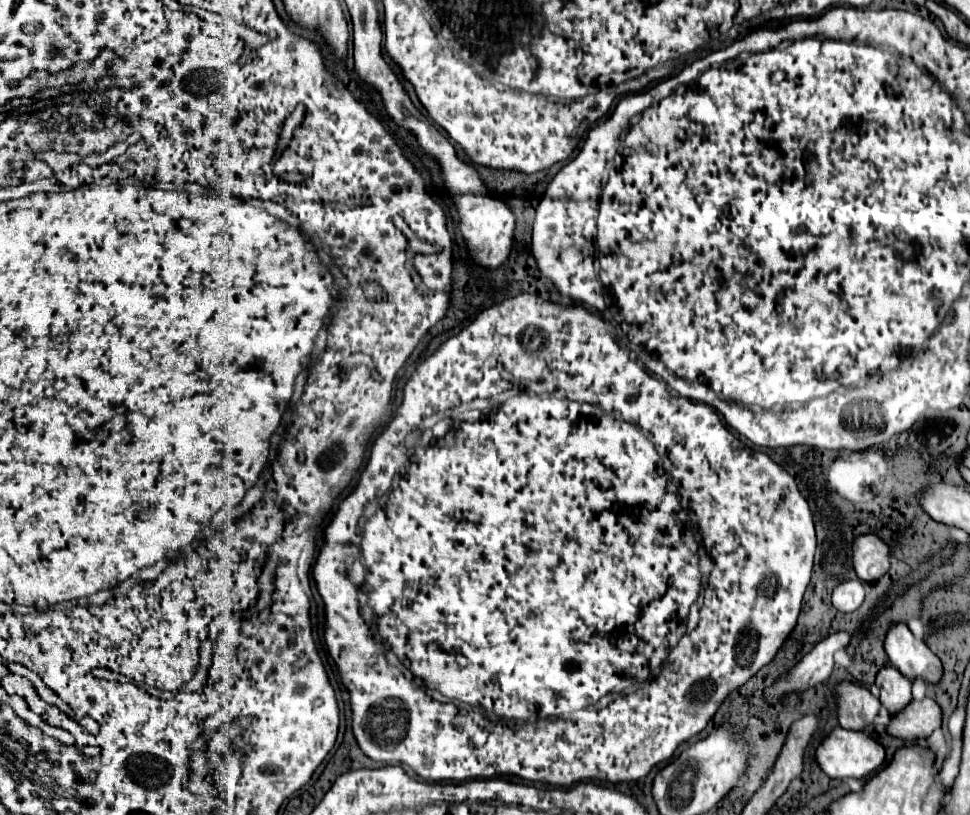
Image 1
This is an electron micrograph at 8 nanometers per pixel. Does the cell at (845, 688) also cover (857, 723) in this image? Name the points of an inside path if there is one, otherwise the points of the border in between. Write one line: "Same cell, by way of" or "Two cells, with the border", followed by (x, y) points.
Same cell, by way of (850, 706)

